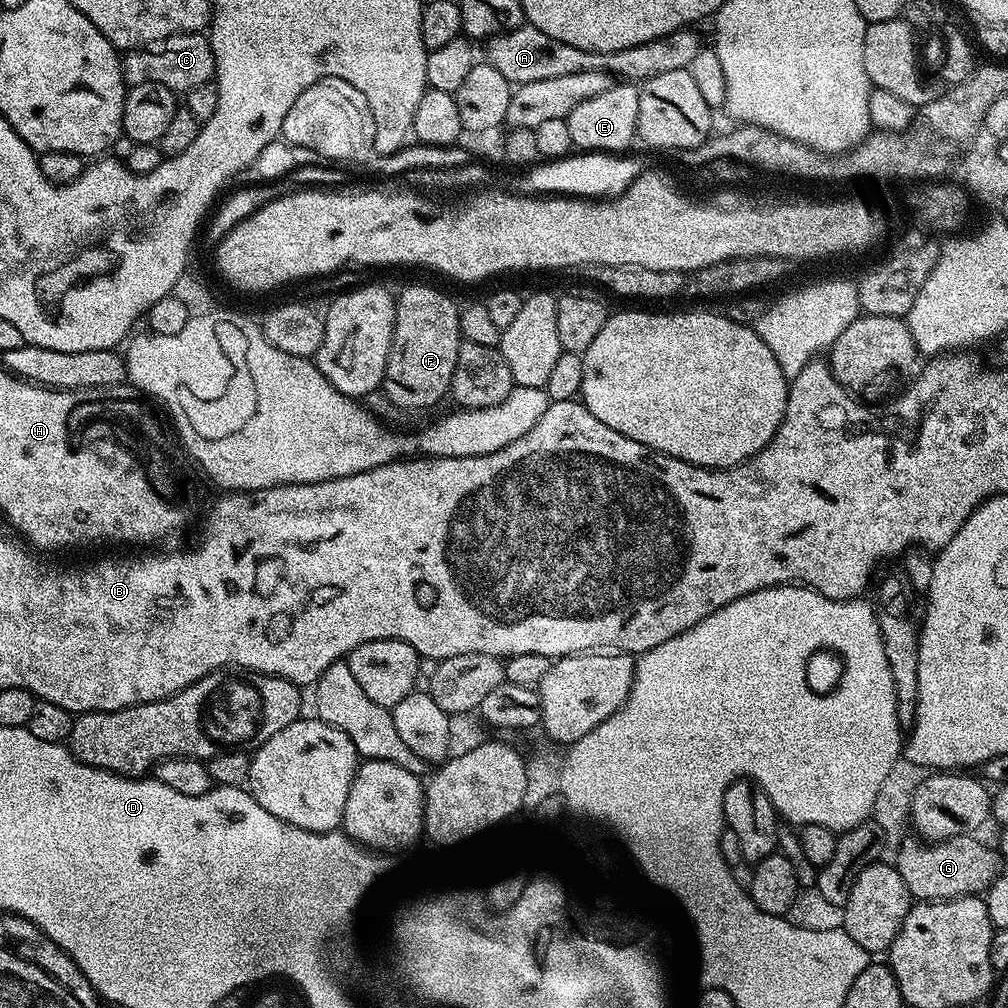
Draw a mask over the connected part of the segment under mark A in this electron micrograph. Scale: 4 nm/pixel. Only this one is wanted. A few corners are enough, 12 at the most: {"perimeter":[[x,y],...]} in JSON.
{"perimeter":[[525,22],[487,41],[513,86],[606,72],[643,82],[688,69],[692,26],[617,52],[583,52]]}

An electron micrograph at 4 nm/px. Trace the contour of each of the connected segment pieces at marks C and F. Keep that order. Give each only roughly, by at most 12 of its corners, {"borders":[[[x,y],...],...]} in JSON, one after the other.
{"borders":[[[204,32],[122,56],[124,82],[183,94],[216,75]],[[428,284],[396,296],[383,395],[432,408],[449,395],[460,308]]]}

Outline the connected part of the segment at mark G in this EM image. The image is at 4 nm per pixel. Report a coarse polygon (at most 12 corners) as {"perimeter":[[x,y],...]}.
{"perimeter":[[975,835],[904,840],[894,867],[916,902],[980,896],[1001,857]]}

